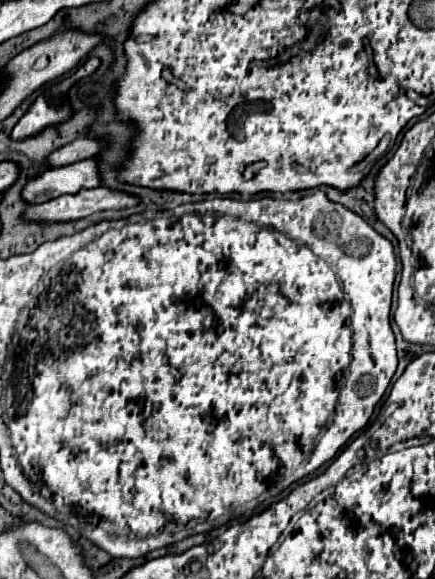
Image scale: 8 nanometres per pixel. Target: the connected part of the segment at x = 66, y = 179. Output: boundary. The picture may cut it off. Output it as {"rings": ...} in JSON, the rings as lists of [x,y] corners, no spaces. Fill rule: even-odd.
{"rings":[[[88,158],[38,174],[22,188],[22,200],[28,204],[42,204],[62,194],[78,194],[78,190],[96,188],[98,184],[96,162]]]}

